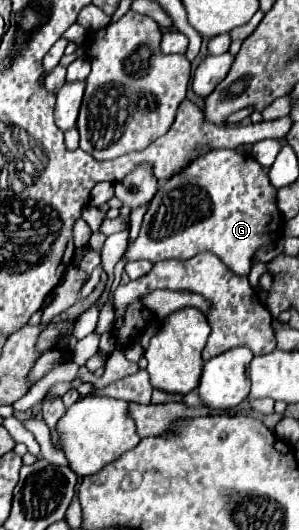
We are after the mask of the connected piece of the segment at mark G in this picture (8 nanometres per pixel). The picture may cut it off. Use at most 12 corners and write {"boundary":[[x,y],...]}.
{"boundary":[[209,152],[165,180],[131,260],[239,276],[283,236],[269,168]]}

